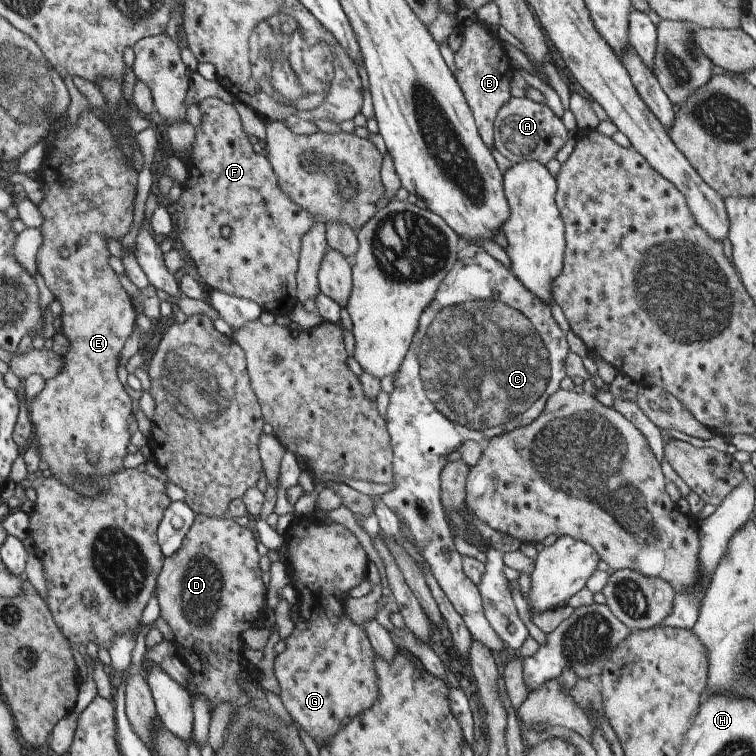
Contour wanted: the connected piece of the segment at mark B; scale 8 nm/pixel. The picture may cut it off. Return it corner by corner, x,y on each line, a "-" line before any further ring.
476,20
472,25
460,26
464,36
460,50
455,53
455,70
453,72
466,103
473,113
475,124
482,143
488,148
494,147
493,125
500,108
512,97
510,83
514,78
514,67
505,54
502,40
498,34
492,34
484,24

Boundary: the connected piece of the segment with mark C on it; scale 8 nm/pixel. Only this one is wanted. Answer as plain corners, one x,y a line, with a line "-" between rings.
472,243
461,246
460,250
458,250
456,264
454,264
454,267
448,272
448,275
444,278
444,280
442,280
442,283
438,286
438,291
435,293
432,303
422,312
422,315
419,319
418,328
416,330
416,333
414,334
414,339
410,344
410,348
408,348
408,353
406,354
404,361
401,363
401,366
399,367
399,370
396,373
396,378
394,380
394,392
390,394
390,404
388,404
388,411
386,414
385,422
387,423
388,435
393,449
393,477
394,482
396,479
396,487
393,490
390,490
390,492
386,492
386,494
383,494
381,496
381,499
387,507
389,507
395,512
395,514
399,514
398,518
403,519
406,522
406,525
408,526
410,533
412,533
414,536
414,541
417,545
416,548
418,548
418,552
422,554
423,560
428,564
429,570
431,574
434,576
434,579
438,582
440,589
444,592
444,594
446,594
448,601
452,604
452,607
456,610
456,613
462,618
462,621
464,622
464,625
468,630
468,633
471,635
471,638
474,641
480,642
483,646
486,646
486,648
488,648
492,653
500,653
500,651
504,650
505,647
508,647
508,645
506,645
502,641
502,638
500,638
500,636
496,635
496,632
492,629
492,626
490,626
489,621
486,619
486,616
483,612
483,601
480,592
478,591
477,585
474,582
472,582
472,580
470,580
468,576
464,575
463,563
461,560
462,556
456,550
456,546
454,545
449,526
445,520
444,513
442,510
443,505
441,504
441,473
446,464
446,456
448,456
448,454
450,454
451,452
455,452
465,441
475,441
484,444
488,439
493,438
494,436
515,430
517,427
524,427
530,425
532,422
534,422
534,420
537,420
538,416
541,416
542,410
545,408
546,402
551,398
552,395
554,395
560,389
559,385
562,383
562,380
567,376
567,373
565,372
565,361
566,358
569,356
570,352
571,351
569,350
567,342
567,335
564,334
564,332
562,332
560,326
558,326
558,324
555,322
551,314
551,308
548,305
543,304
533,293
530,293
528,290
526,290
526,288
514,277
514,274
511,272
511,270
508,267
503,266
502,262
498,261
497,259
494,259
488,252
486,252
486,250
484,250
484,248
481,248
479,245

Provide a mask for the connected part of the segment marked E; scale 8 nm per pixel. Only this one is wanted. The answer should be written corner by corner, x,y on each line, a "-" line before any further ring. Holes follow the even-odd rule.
85,109
78,122
74,126
66,125
62,128
55,136
50,136
47,144
52,143
52,147
45,150
45,158
43,159
43,166
41,167
41,180
42,191
44,191
44,200
40,202
38,210
44,219
42,226
39,227
42,233
42,246
38,248
38,254
36,254
36,266
38,267
38,273
42,275
44,282
50,292
58,300
58,303
62,306
61,317
62,317
62,332
68,342
70,348
68,352
63,356
63,367
59,371
57,376
45,380
45,386
42,391
29,402
29,413
28,419
32,423
31,440
37,444
37,452
41,454
41,460
48,464
48,469
52,473
52,477
61,482
62,485
73,486
78,493
81,493
82,497
94,497
99,492
99,486
93,477
106,477
114,475
116,472
124,469
124,458
128,453
128,445
131,444
131,432
129,430
129,419
133,410
133,401
128,392
124,390
124,386
118,380
118,367
120,365
119,358
126,343
128,337
134,330
134,322
136,320
137,312
128,292
124,290
118,276
114,273
114,270
110,267
109,261
111,254
108,251
108,240
115,239
120,241
123,237
128,235
133,222
134,215
134,200
137,196
136,187
138,186
139,172
135,170
133,164
127,159
121,145
115,134
110,130
109,126
104,123
100,118
96,117
95,114
88,109
-
90,444
98,444
100,446
99,452
101,453
99,462
96,465
90,465
86,459
87,449

